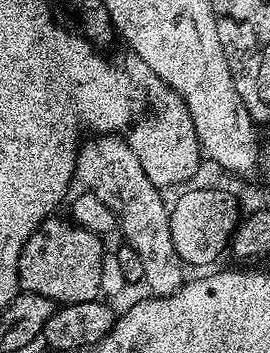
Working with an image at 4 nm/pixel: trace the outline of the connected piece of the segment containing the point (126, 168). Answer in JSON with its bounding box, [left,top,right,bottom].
[76,134,184,297]

